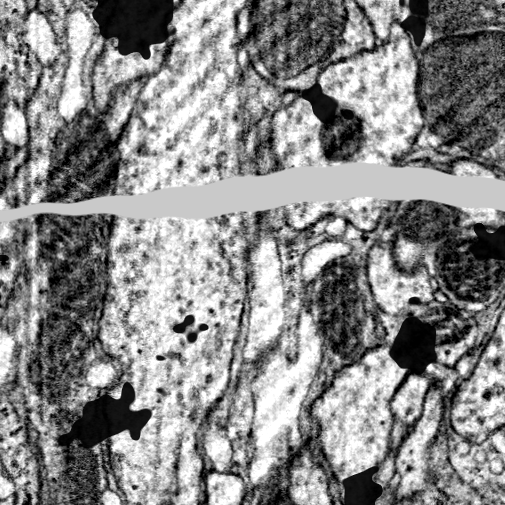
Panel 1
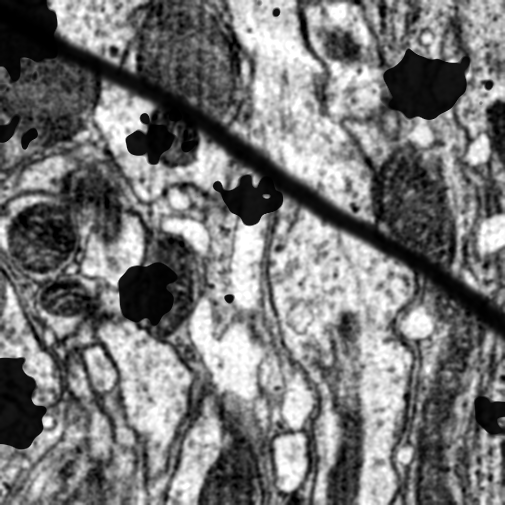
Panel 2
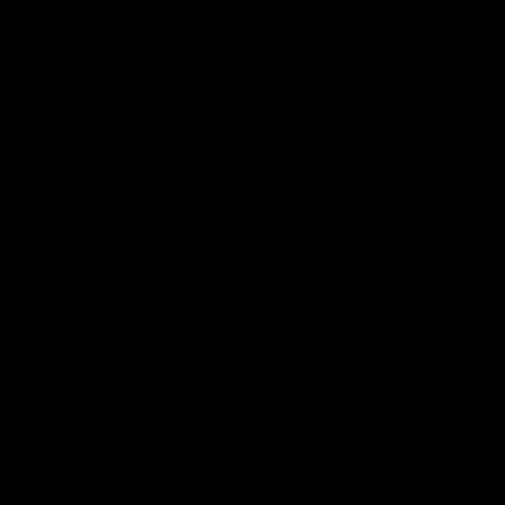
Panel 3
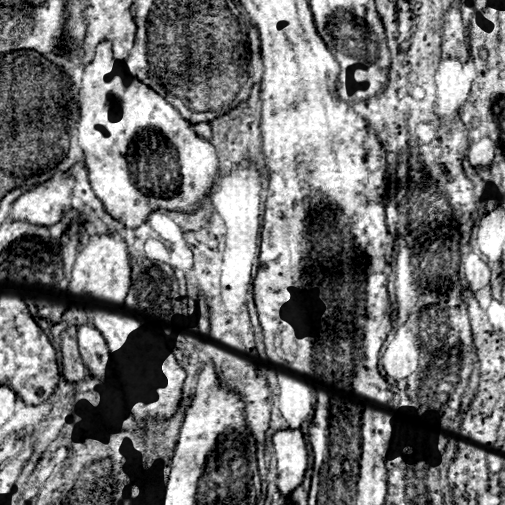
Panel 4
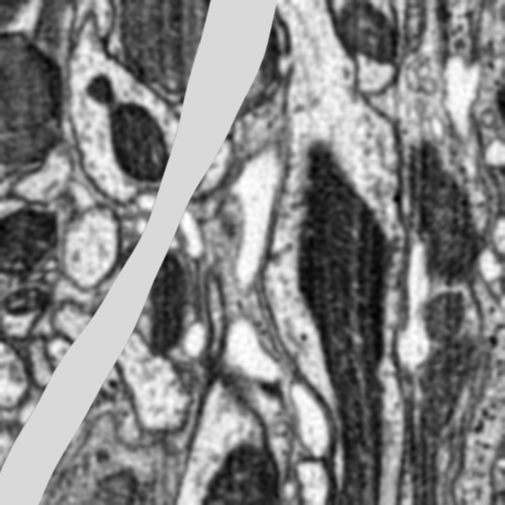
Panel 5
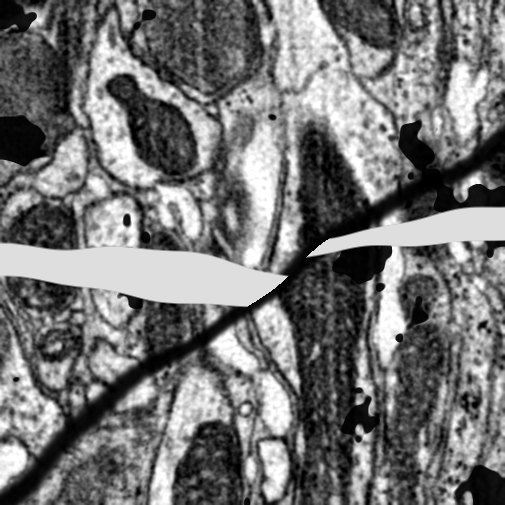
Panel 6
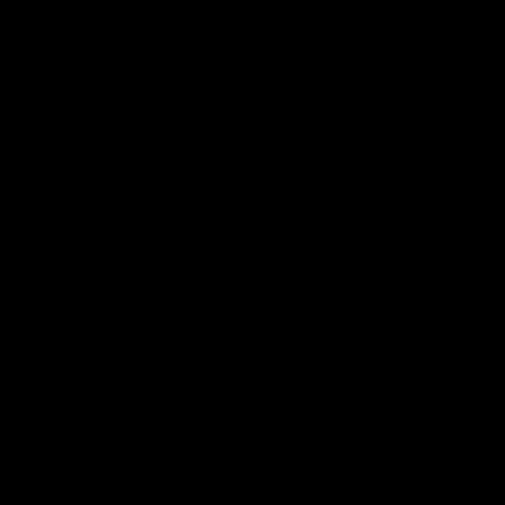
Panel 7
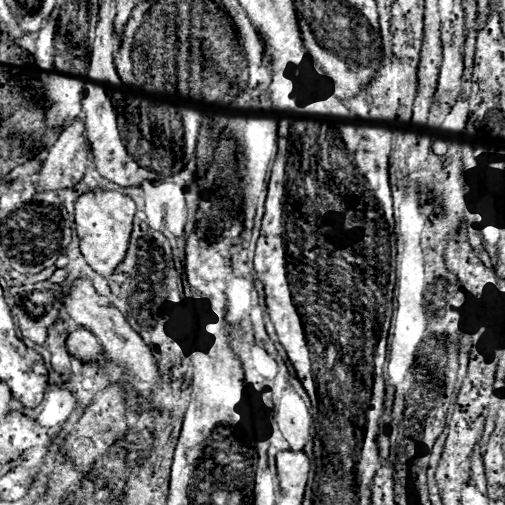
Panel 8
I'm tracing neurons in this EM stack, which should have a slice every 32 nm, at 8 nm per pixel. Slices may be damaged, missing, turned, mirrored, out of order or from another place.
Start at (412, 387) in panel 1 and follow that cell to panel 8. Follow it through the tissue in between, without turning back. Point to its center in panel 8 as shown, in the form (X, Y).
(81, 343)

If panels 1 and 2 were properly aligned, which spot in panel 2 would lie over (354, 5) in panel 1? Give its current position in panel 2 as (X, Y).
(135, 54)

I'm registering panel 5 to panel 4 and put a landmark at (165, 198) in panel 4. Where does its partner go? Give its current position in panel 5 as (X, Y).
(153, 179)

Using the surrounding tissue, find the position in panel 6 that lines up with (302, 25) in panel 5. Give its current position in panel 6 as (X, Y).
(284, 0)

